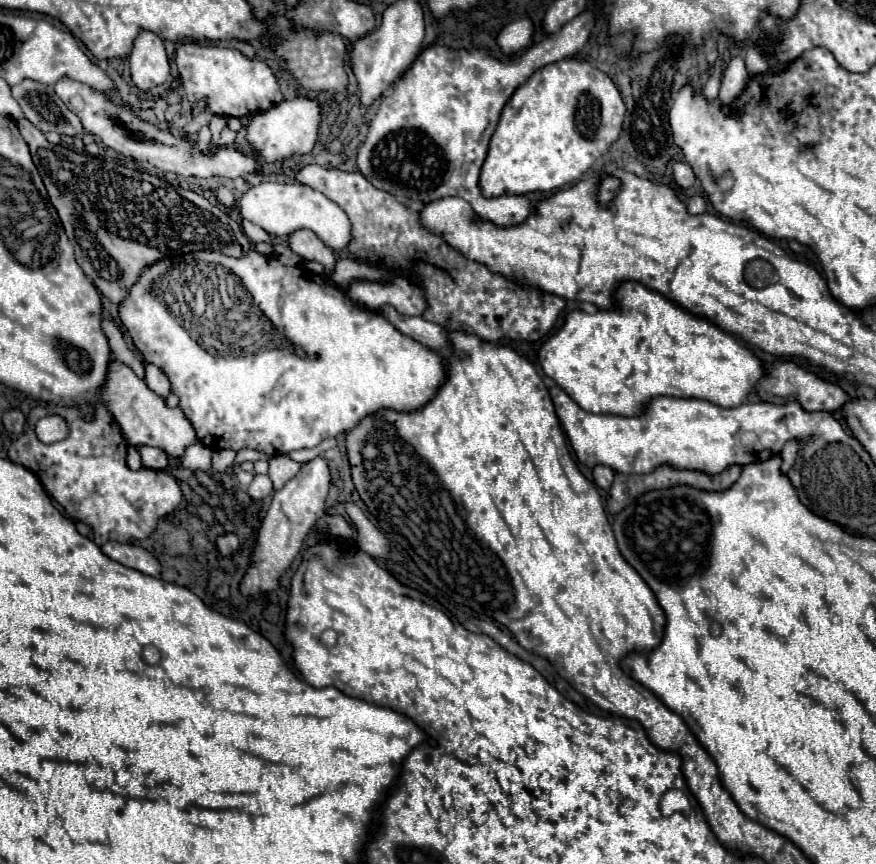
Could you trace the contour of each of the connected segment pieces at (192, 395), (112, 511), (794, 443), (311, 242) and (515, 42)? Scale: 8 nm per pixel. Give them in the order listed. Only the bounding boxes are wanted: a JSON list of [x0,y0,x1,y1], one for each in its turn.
[[120,250,446,456],[8,404,182,546],[780,440,800,474],[290,230,336,276],[498,20,532,54]]

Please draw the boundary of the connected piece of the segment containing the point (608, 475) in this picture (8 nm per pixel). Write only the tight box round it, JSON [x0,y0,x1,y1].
[592,464,614,490]

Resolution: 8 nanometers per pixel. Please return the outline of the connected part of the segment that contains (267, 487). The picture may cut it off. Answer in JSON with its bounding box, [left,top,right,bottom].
[248,474,274,500]

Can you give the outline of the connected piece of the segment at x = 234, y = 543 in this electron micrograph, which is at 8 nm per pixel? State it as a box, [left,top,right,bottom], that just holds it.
[218,534,240,556]

